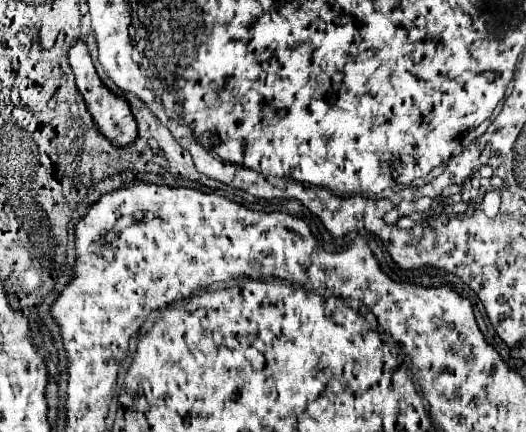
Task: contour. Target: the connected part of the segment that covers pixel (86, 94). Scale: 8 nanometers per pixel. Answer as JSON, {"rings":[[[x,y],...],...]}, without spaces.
{"rings":[[[79,41],[75,47],[71,47],[71,51],[69,51],[69,63],[71,63],[71,67],[73,67],[77,87],[79,87],[81,95],[83,95],[83,99],[85,99],[87,111],[91,113],[91,117],[93,117],[93,121],[95,121],[99,133],[101,133],[107,141],[111,141],[115,147],[121,147],[121,149],[123,149],[123,147],[131,147],[131,145],[135,143],[135,139],[137,139],[137,123],[135,123],[135,119],[133,119],[133,115],[131,115],[129,103],[127,103],[125,99],[113,95],[113,93],[101,83],[101,79],[99,79],[97,73],[95,73],[95,67],[93,67],[93,63],[91,63],[91,57],[89,57],[89,53],[87,53],[85,43]]]}

